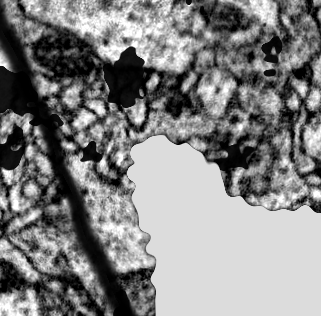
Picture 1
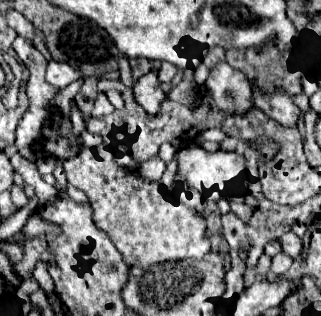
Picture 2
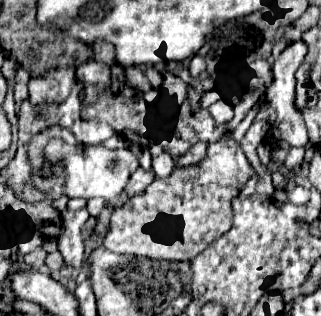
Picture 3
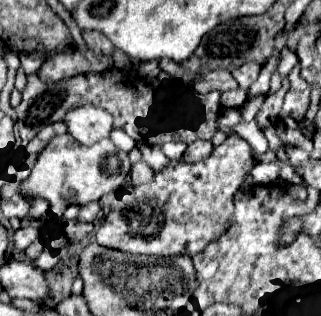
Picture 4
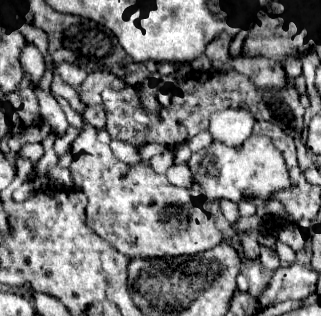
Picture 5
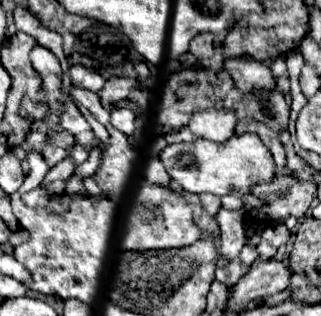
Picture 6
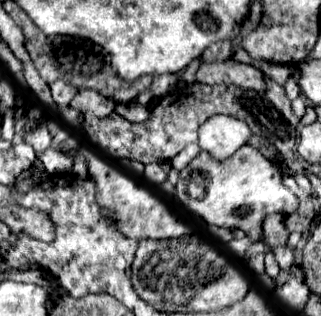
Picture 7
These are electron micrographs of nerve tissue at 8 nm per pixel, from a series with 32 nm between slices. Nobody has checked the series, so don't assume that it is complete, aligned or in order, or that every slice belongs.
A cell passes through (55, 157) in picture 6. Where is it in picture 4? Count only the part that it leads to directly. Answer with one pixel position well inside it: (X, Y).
(319, 173)

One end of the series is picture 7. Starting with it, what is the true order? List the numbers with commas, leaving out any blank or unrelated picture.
7, 4, 5, 6, 3, 1, 2

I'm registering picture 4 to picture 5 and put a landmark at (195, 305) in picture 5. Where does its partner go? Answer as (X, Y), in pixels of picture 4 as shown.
(125, 305)

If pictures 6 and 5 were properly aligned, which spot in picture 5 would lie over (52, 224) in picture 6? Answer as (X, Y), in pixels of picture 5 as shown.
(34, 219)

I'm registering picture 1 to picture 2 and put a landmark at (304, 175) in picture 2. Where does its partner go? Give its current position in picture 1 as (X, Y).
(290, 183)

